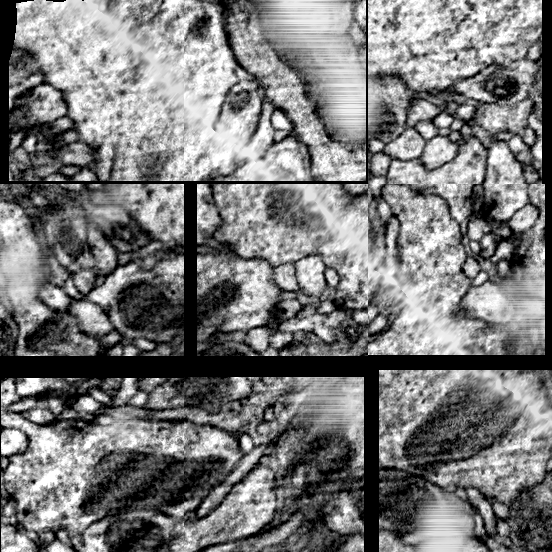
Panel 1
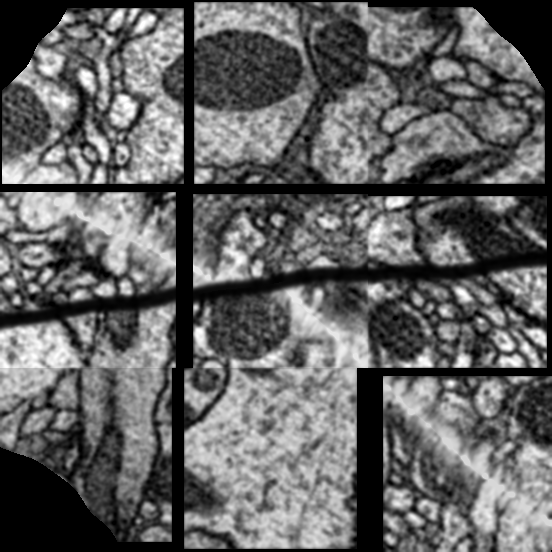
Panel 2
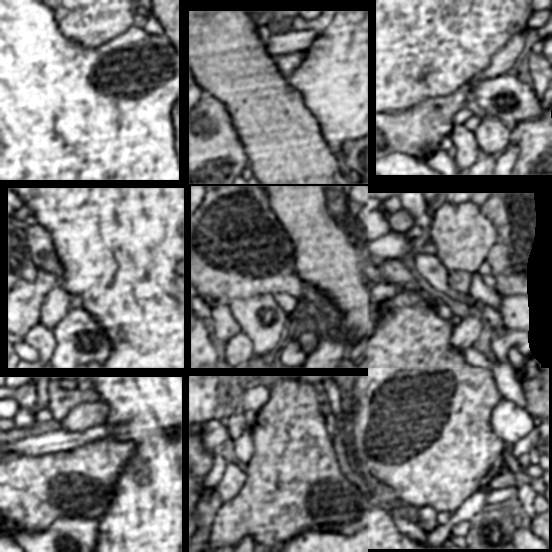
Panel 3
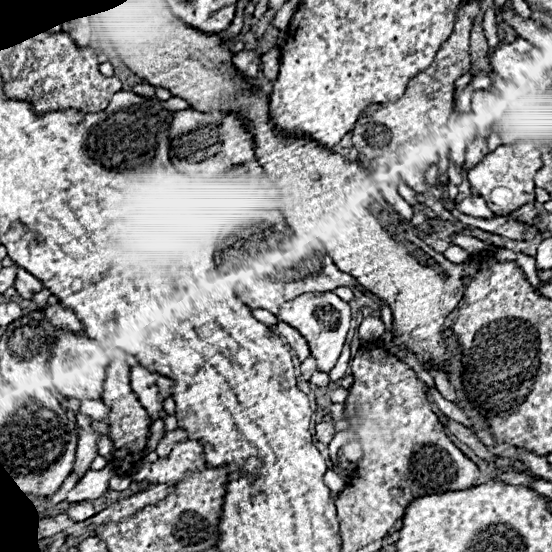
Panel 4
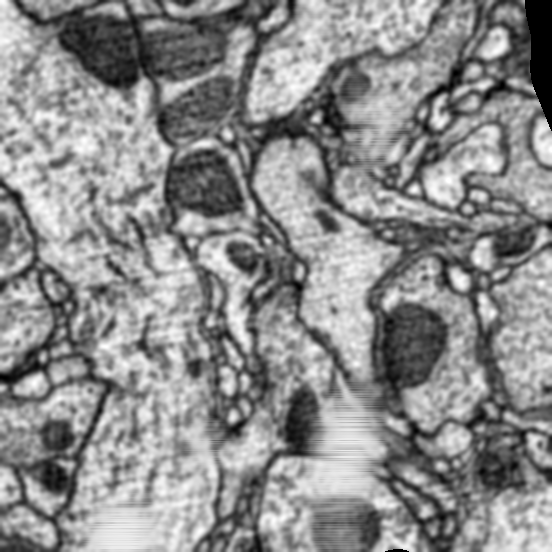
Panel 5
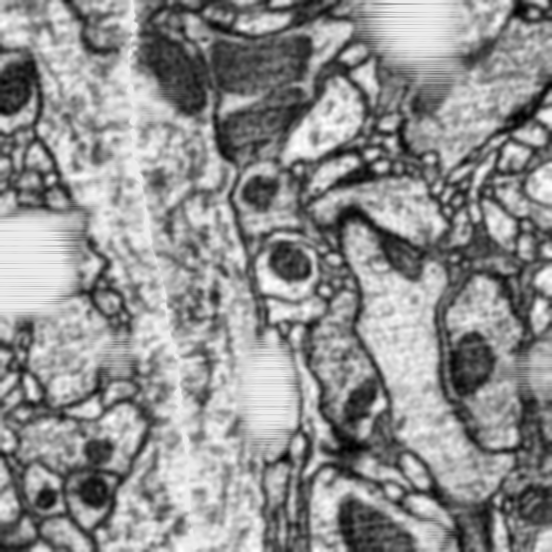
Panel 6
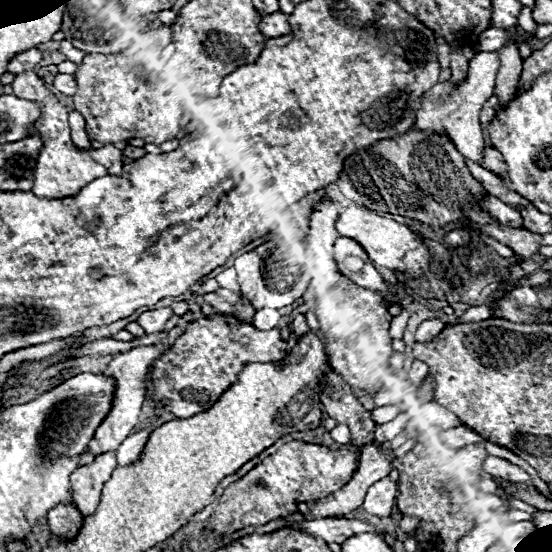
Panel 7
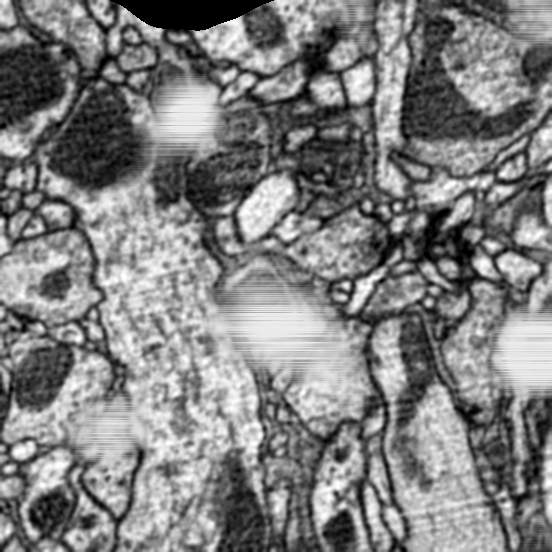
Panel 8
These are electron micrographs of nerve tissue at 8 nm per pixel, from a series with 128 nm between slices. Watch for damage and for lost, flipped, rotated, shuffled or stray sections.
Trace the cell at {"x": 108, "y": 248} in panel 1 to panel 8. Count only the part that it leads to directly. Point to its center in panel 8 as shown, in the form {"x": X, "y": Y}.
{"x": 59, "y": 390}

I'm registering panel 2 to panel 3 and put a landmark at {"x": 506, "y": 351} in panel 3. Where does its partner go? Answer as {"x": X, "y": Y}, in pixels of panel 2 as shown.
{"x": 98, "y": 68}

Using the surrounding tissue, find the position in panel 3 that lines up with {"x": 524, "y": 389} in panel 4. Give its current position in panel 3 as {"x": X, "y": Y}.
{"x": 422, "y": 435}

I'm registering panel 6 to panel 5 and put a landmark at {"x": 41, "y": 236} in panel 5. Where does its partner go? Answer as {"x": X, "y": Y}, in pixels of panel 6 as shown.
{"x": 104, "y": 257}

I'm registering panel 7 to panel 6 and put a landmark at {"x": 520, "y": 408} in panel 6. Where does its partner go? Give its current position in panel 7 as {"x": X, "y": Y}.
{"x": 224, "y": 549}

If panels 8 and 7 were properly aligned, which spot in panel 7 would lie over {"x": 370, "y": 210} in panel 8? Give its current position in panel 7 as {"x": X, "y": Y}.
{"x": 384, "y": 325}

